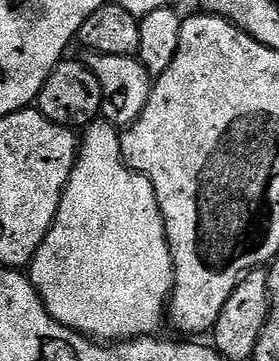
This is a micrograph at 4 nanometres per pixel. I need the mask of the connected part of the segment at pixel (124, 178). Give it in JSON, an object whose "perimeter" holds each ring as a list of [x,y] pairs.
{"perimeter":[[[98,120],[90,126],[84,127],[79,138],[77,163],[74,164],[69,183],[65,186],[53,226],[47,232],[43,244],[37,249],[37,254],[27,267],[27,277],[33,283],[34,288],[37,289],[37,294],[43,300],[43,304],[52,318],[59,320],[59,324],[70,326],[72,330],[77,330],[85,337],[92,338],[102,344],[112,344],[156,335],[160,331],[157,329],[160,328],[161,321],[163,323],[166,321],[167,303],[170,294],[173,293],[173,261],[169,251],[169,242],[165,239],[165,221],[157,203],[155,188],[149,177],[129,169],[121,161],[121,134],[118,127],[112,126],[110,122]]]}

